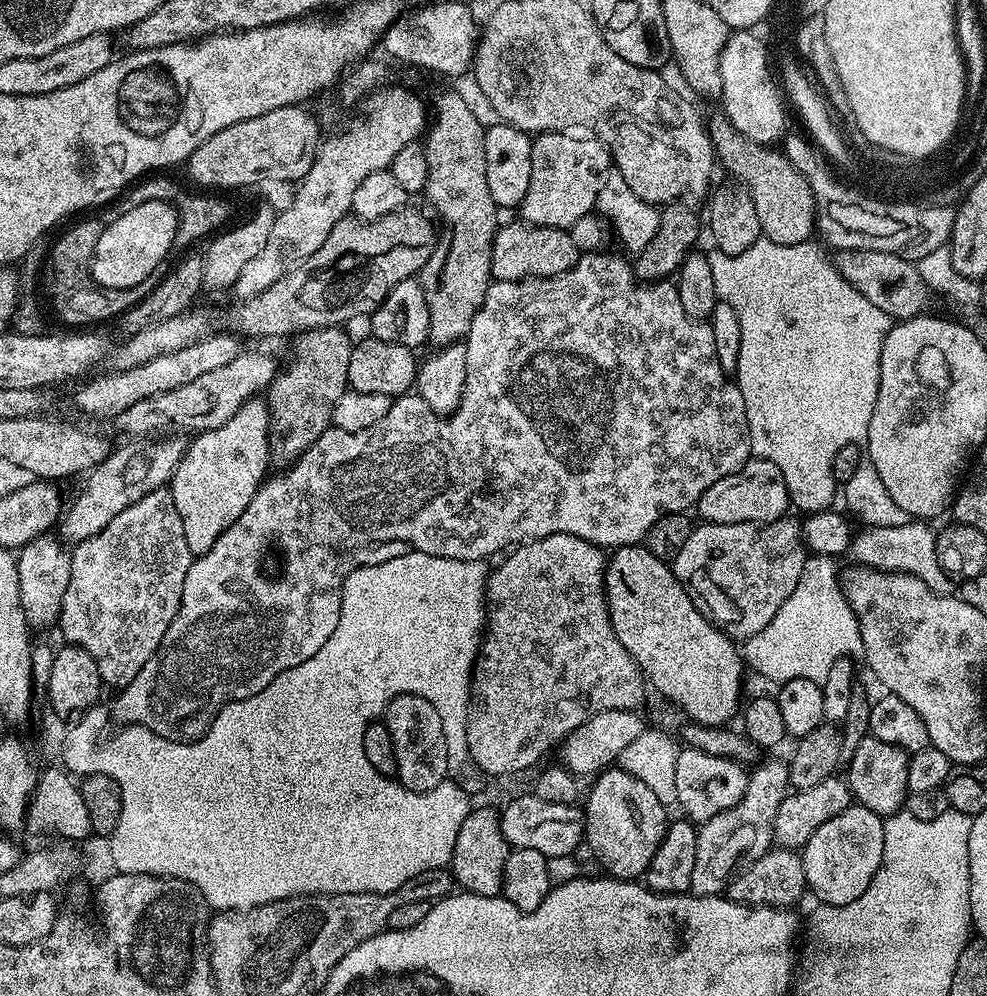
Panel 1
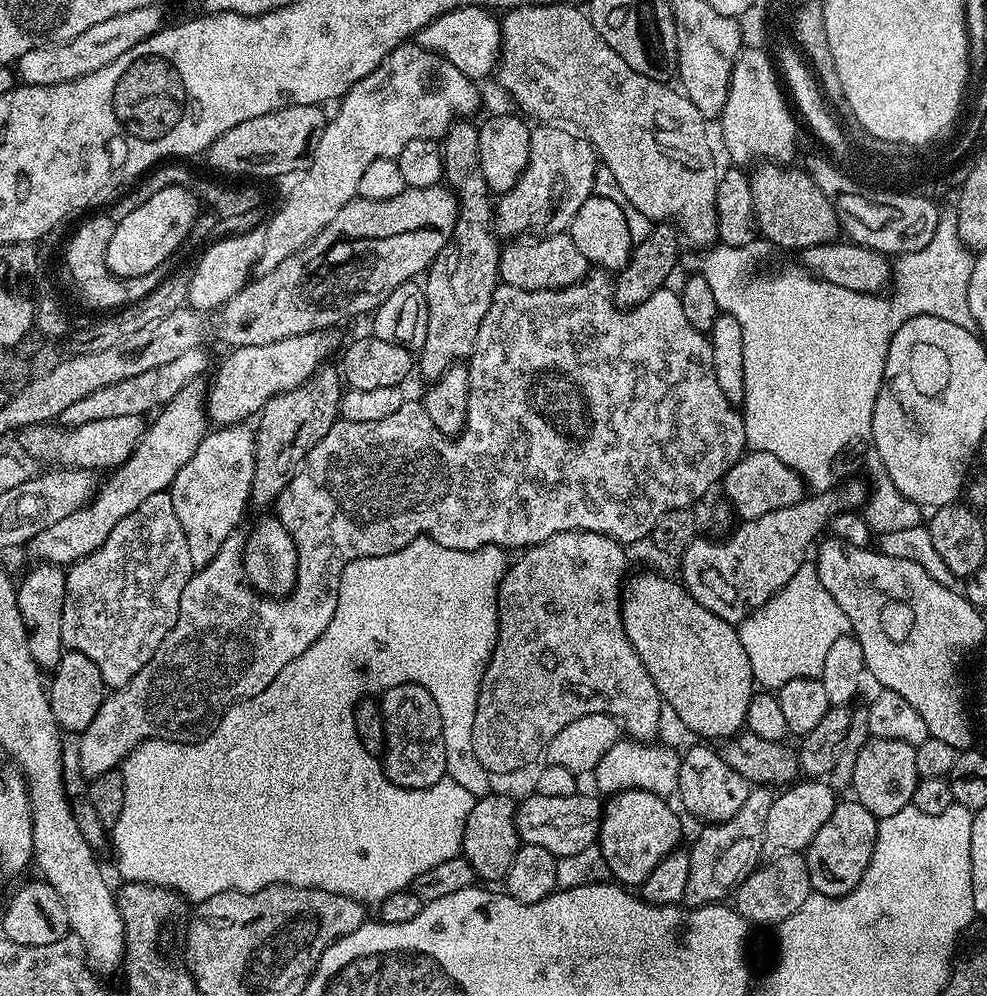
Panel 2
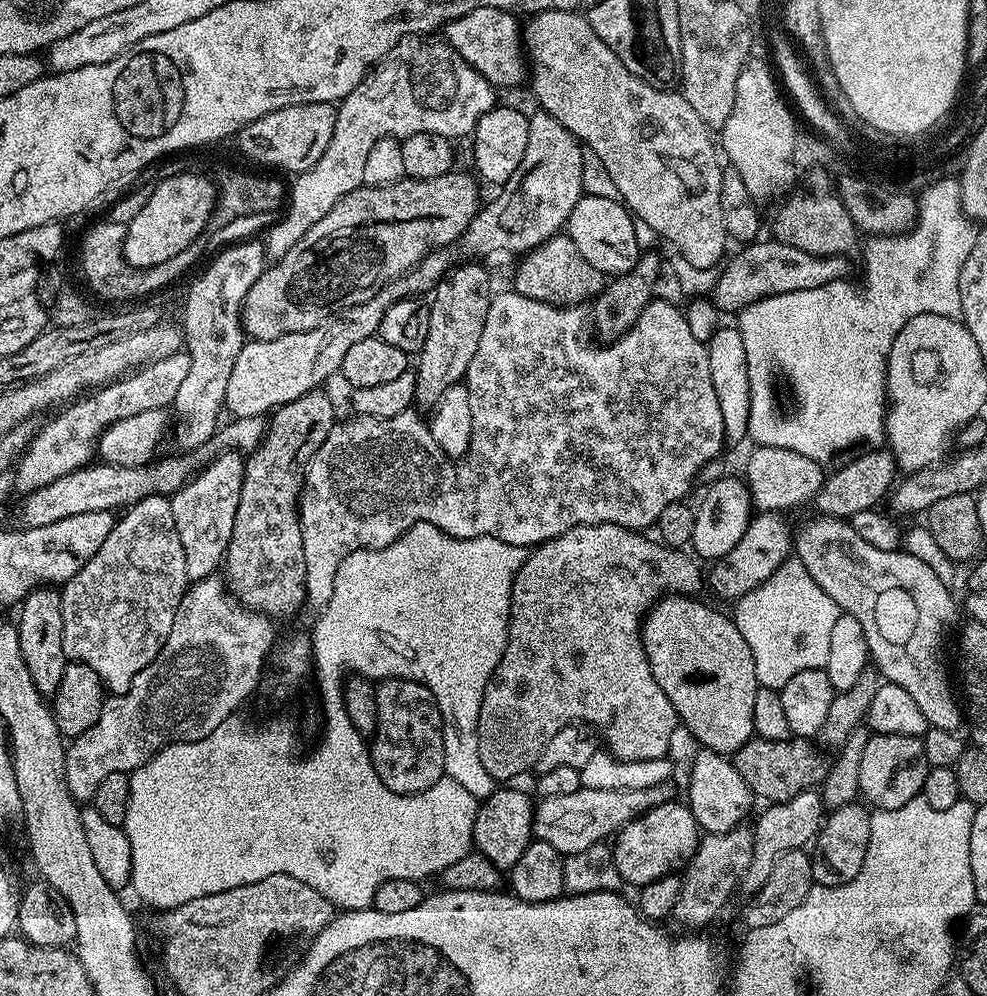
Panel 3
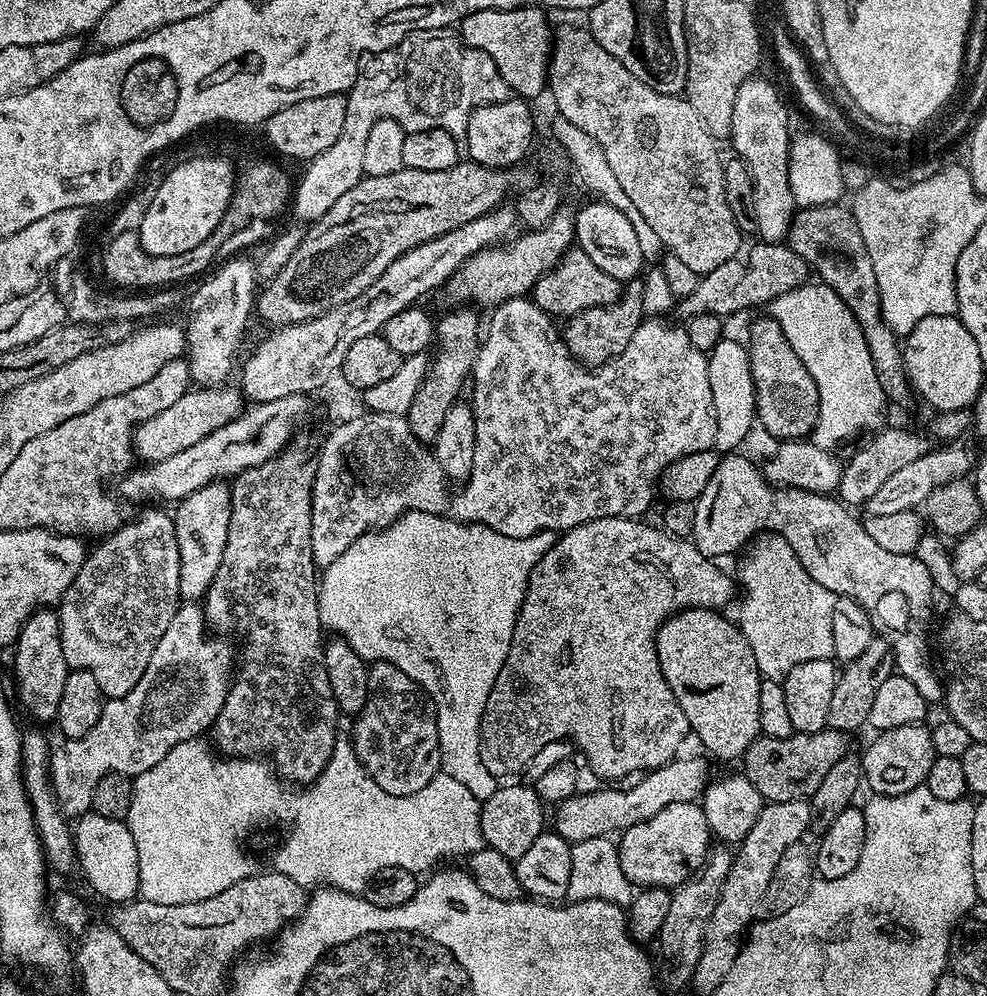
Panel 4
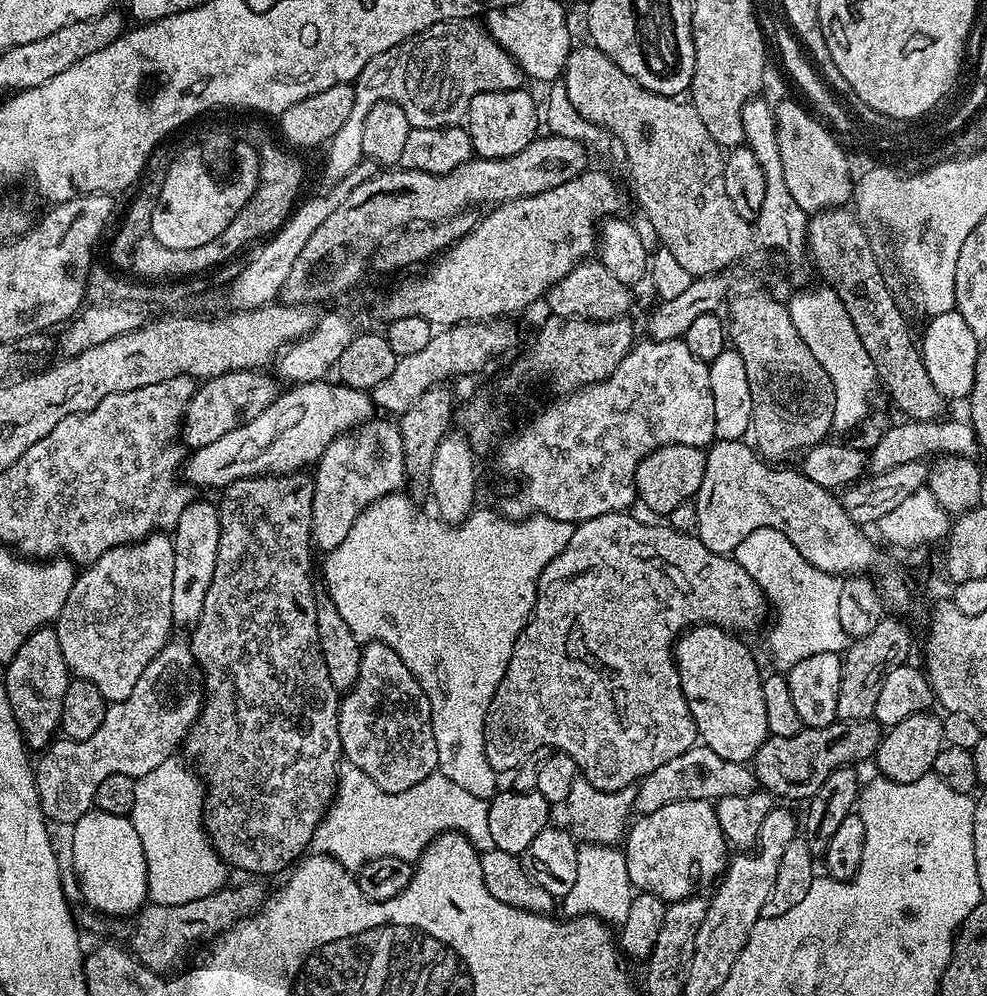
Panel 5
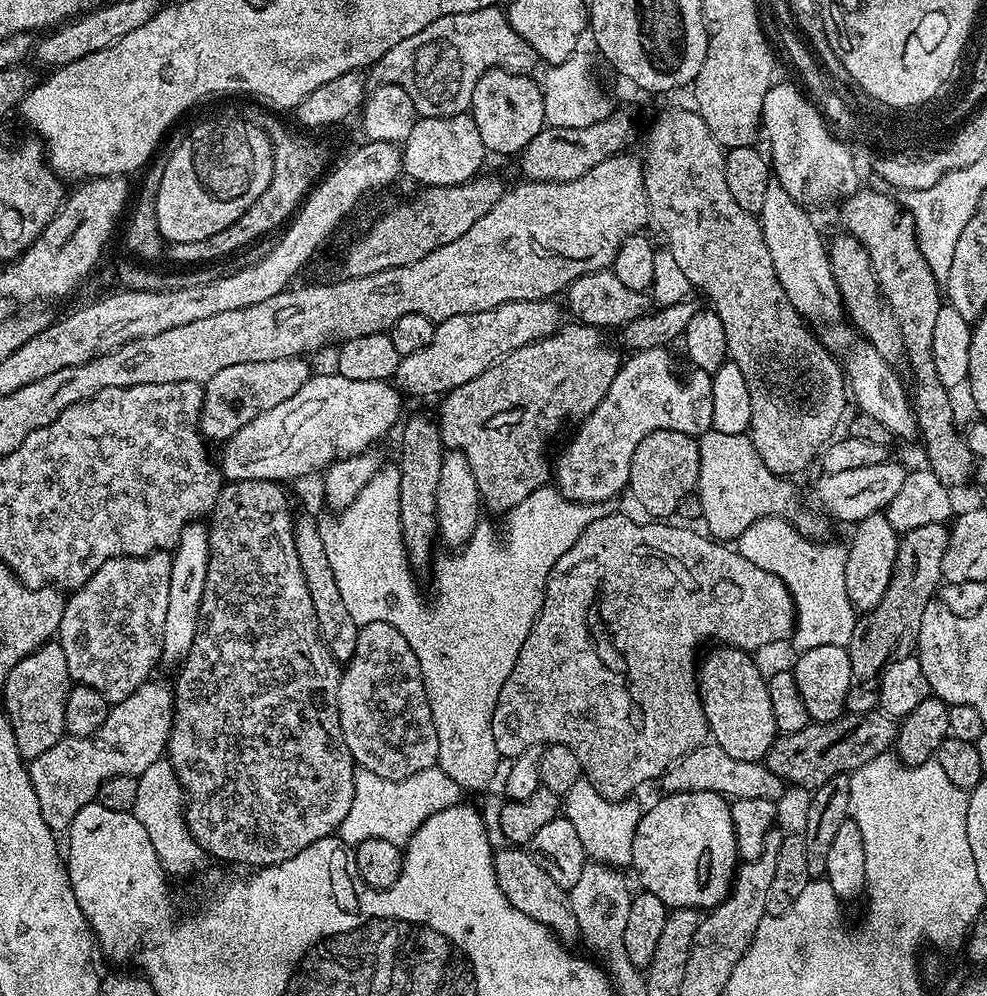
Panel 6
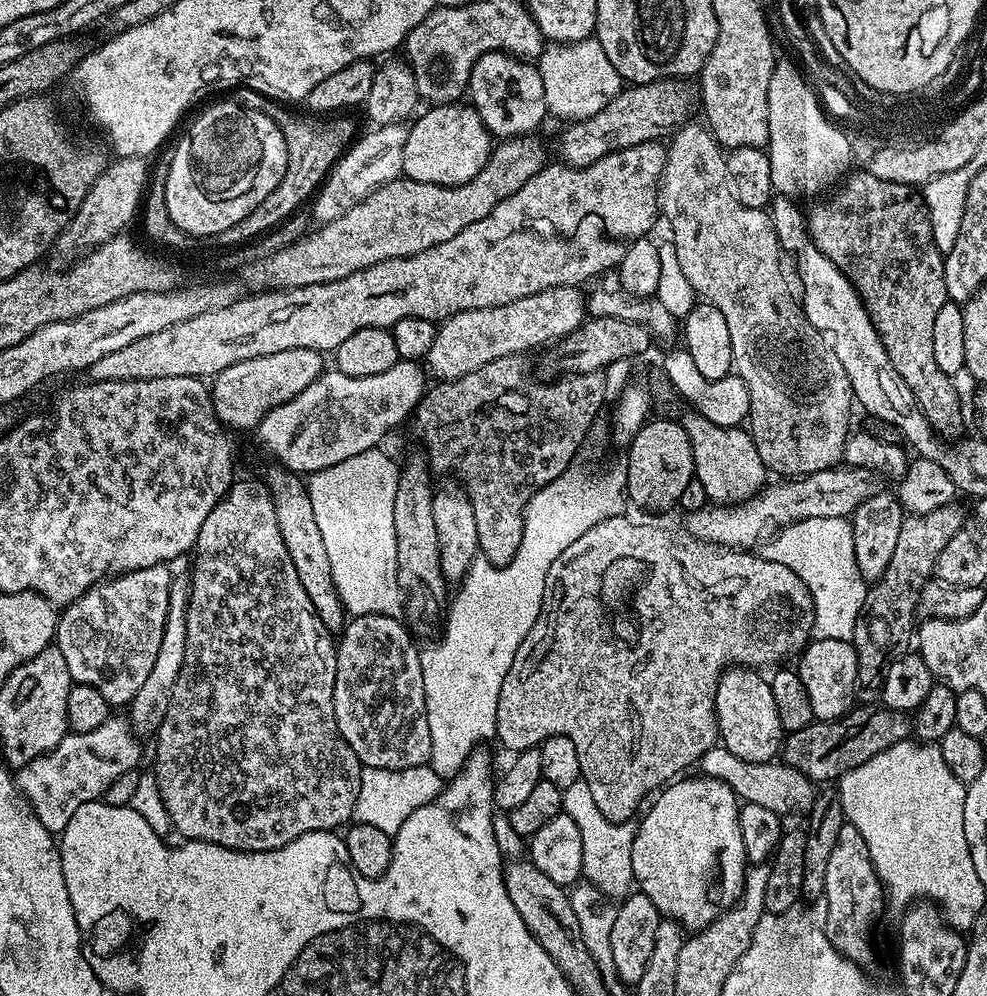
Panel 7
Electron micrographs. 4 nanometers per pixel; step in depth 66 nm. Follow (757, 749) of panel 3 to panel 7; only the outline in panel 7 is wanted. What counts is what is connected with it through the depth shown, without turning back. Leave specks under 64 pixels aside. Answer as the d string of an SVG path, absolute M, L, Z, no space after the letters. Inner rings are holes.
M856 706L847 716L841 716L838 720L813 722L802 730L787 733L782 760L813 782L836 782L854 770L854 766L870 762L874 754L882 754L882 750L890 750L890 746L909 739L913 732L914 724L907 712L883 706Z

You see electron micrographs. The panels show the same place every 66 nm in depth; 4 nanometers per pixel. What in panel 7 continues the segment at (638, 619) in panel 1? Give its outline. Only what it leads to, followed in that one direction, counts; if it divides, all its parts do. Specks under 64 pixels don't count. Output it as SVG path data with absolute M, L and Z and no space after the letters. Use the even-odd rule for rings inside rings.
M747 666L725 668L716 687L715 728L720 732L719 743L730 750L734 758L771 764L781 755L786 733L782 722L778 722L771 683L760 675Z

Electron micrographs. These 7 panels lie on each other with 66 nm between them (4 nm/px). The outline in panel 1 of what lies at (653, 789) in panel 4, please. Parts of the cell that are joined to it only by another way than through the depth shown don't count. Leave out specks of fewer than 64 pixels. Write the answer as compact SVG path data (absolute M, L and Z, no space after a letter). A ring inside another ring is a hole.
M535 794L516 796L500 812L500 829L506 838L509 849L538 850L543 856L571 856L577 851L576 847L585 843L584 813L576 804L559 804L558 802L542 802Z

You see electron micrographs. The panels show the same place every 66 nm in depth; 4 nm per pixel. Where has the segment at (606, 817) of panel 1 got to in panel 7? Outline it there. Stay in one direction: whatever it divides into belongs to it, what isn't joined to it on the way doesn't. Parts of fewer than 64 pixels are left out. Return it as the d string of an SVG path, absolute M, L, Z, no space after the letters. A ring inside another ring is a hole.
M705 775L698 778L680 778L669 783L647 805L648 813L639 817L641 820L638 820L633 838L632 879L635 887L644 892L650 902L654 902L661 917L678 921L685 930L705 928L718 919L721 912L735 906L744 888L744 874L748 864L746 850L742 846L742 830L738 830L741 801L737 800L734 790L730 790L726 782Z

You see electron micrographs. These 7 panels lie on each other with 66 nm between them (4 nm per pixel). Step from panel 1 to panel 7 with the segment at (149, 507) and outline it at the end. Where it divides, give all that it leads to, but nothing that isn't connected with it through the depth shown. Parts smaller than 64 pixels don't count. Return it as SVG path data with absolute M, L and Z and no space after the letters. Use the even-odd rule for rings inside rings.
M155 564L105 578L59 613L54 646L62 650L62 658L66 658L66 670L70 670L75 683L94 686L94 690L106 698L109 706L131 705L134 694L142 690L158 658L158 646L162 646L162 630L168 617L168 591L174 579L173 573L168 573L168 570L168 564Z

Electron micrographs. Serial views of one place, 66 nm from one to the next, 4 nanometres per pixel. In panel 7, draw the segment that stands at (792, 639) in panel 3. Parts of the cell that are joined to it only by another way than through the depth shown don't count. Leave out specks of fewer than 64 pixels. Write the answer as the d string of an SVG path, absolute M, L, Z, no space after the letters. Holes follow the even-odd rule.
M806 518L799 520L779 529L763 545L763 548L763 559L773 560L794 570L794 574L802 578L806 590L812 595L814 613L812 630L815 639L851 640L854 626L858 622L860 613L864 611L866 599L866 581L860 576L858 562L855 561L851 519Z

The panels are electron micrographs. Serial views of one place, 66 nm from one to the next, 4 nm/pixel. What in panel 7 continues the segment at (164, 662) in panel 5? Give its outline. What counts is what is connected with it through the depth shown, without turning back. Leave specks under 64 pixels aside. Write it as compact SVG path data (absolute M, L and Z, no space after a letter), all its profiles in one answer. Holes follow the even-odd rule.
M116 714L109 715L108 720L98 726L98 730L90 730L86 734L69 732L62 742L58 742L58 746L54 746L52 752L15 769L16 787L34 810L38 822L42 822L48 832L62 833L70 818L74 818L74 810L78 810L78 806L101 799L106 786L110 786L114 778L137 767L136 763L140 760L139 743L141 741L134 735L127 719L119 720Z

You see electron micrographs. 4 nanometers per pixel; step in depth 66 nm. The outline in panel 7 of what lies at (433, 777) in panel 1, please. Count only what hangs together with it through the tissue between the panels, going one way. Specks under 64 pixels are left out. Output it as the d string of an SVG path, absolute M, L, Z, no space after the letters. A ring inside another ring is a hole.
M362 615L353 617L341 632L336 649L336 672L334 684L334 714L335 721L338 722L339 732L345 739L349 739L349 744L359 758L363 767L374 769L390 769L400 771L402 769L423 767L430 759L431 736L428 728L427 713L425 712L425 692L422 680L422 668L419 654L419 647L413 642L413 635L408 626L399 618L384 615Z

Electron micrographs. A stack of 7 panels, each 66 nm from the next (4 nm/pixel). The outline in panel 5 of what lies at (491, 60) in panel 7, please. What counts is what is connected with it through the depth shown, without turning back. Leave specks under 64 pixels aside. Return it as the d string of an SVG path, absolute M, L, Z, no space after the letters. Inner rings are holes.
M523 87L511 88L508 92L483 92L474 94L468 103L468 115L466 117L466 127L470 134L472 151L481 160L490 158L510 158L510 154L518 154L518 150L526 150L530 142L535 140L538 129L542 124L542 112L536 109L536 100L530 93L524 92Z

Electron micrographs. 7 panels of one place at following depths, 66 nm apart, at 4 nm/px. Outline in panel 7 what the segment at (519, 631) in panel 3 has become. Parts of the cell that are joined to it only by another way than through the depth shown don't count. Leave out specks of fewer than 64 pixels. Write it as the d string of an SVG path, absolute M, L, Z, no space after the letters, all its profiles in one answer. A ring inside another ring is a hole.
M621 514L600 522L566 550L562 550L554 566L550 566L538 618L530 634L526 634L522 646L518 646L518 654L514 654L514 662L502 682L495 732L495 739L500 740L501 746L509 748L512 754L537 747L552 736L570 738L570 742L574 742L574 750L578 750L581 777L589 784L595 805L605 818L615 822L631 821L637 815L636 807L640 803L643 805L657 790L687 773L684 771L691 764L692 767L699 765L701 758L711 748L717 747L720 732L715 728L716 687L725 668L747 666L753 670L763 669L763 664L772 664L783 656L795 657L803 652L814 636L812 595L806 590L802 578L794 574L794 570L773 560L765 560L748 550L729 550L691 538L675 540L664 528L655 528L652 524L635 524L626 517Z

